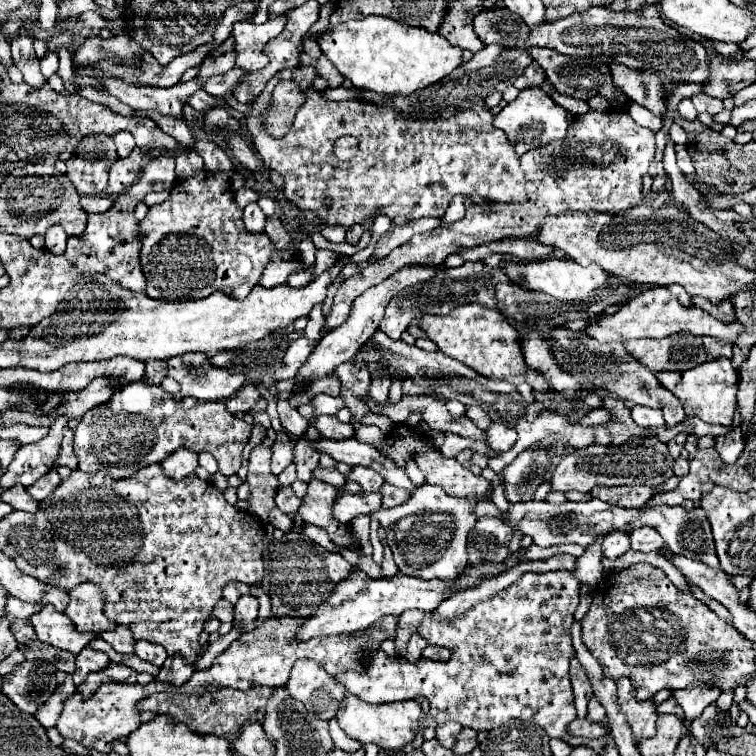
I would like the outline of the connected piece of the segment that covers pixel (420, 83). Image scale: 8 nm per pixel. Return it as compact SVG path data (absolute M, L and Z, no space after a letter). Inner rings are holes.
M367 16L331 26L319 38L321 52L329 62L349 78L357 88L367 88L379 94L411 94L431 86L461 66L461 48L451 46L437 32L395 22L383 16Z

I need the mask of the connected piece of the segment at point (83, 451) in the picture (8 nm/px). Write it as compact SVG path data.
M131 382L115 390L113 398L89 410L75 428L73 450L79 460L79 470L87 474L109 472L113 478L127 478L137 470L163 462L179 448L193 452L209 452L219 462L219 472L225 476L237 474L243 462L243 446L251 438L251 428L245 420L227 412L223 402L199 402L183 410L163 392L161 386L147 382Z

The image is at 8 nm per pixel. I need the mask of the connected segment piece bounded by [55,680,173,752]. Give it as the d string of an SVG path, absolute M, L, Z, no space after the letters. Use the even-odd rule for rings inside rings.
M109 680L109 682L103 682L99 690L87 700L83 700L79 694L71 694L63 702L63 712L55 728L61 732L61 736L73 738L85 748L95 748L99 752L111 752L111 740L125 738L127 734L137 730L137 726L141 724L137 702L155 692L169 692L169 690L173 690L173 686L163 684L163 682L151 682L147 686L141 686L141 684L119 684L119 682Z

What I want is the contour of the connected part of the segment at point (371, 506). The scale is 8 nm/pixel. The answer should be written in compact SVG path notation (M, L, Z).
M339 488L339 494L333 502L333 516L339 522L349 522L359 514L371 514L381 508L381 492L359 492L351 494L345 488Z

